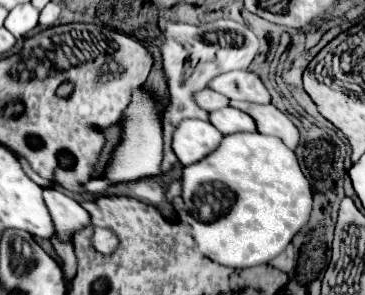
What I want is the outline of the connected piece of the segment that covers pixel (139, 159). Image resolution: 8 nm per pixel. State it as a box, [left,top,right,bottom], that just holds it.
[103,88,163,182]

